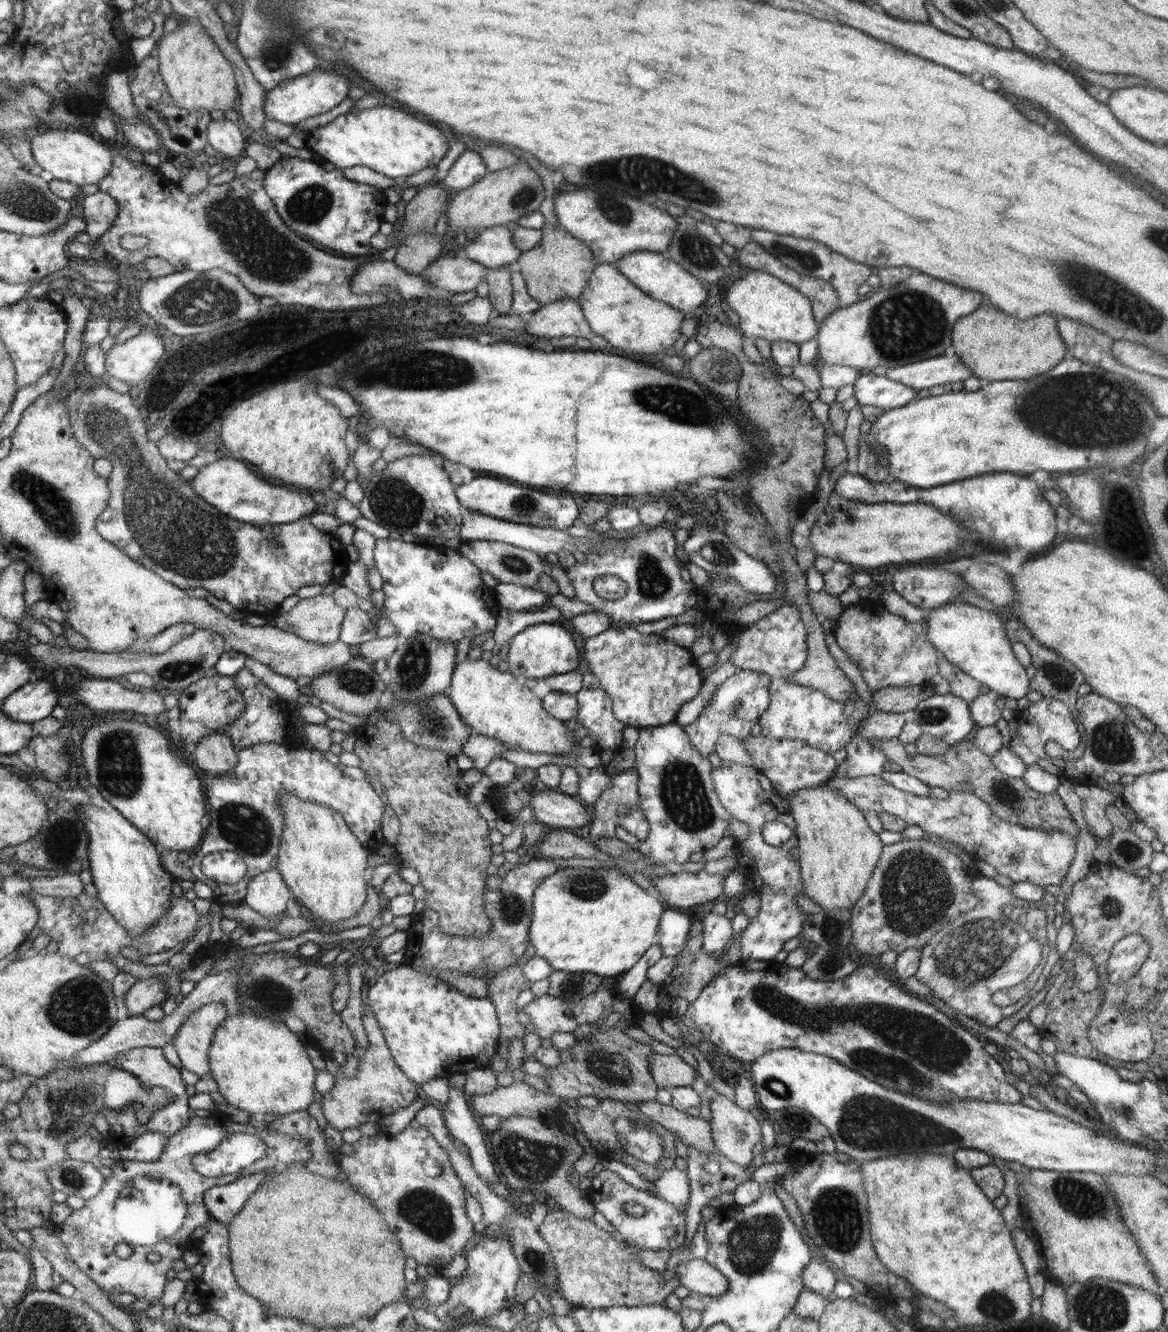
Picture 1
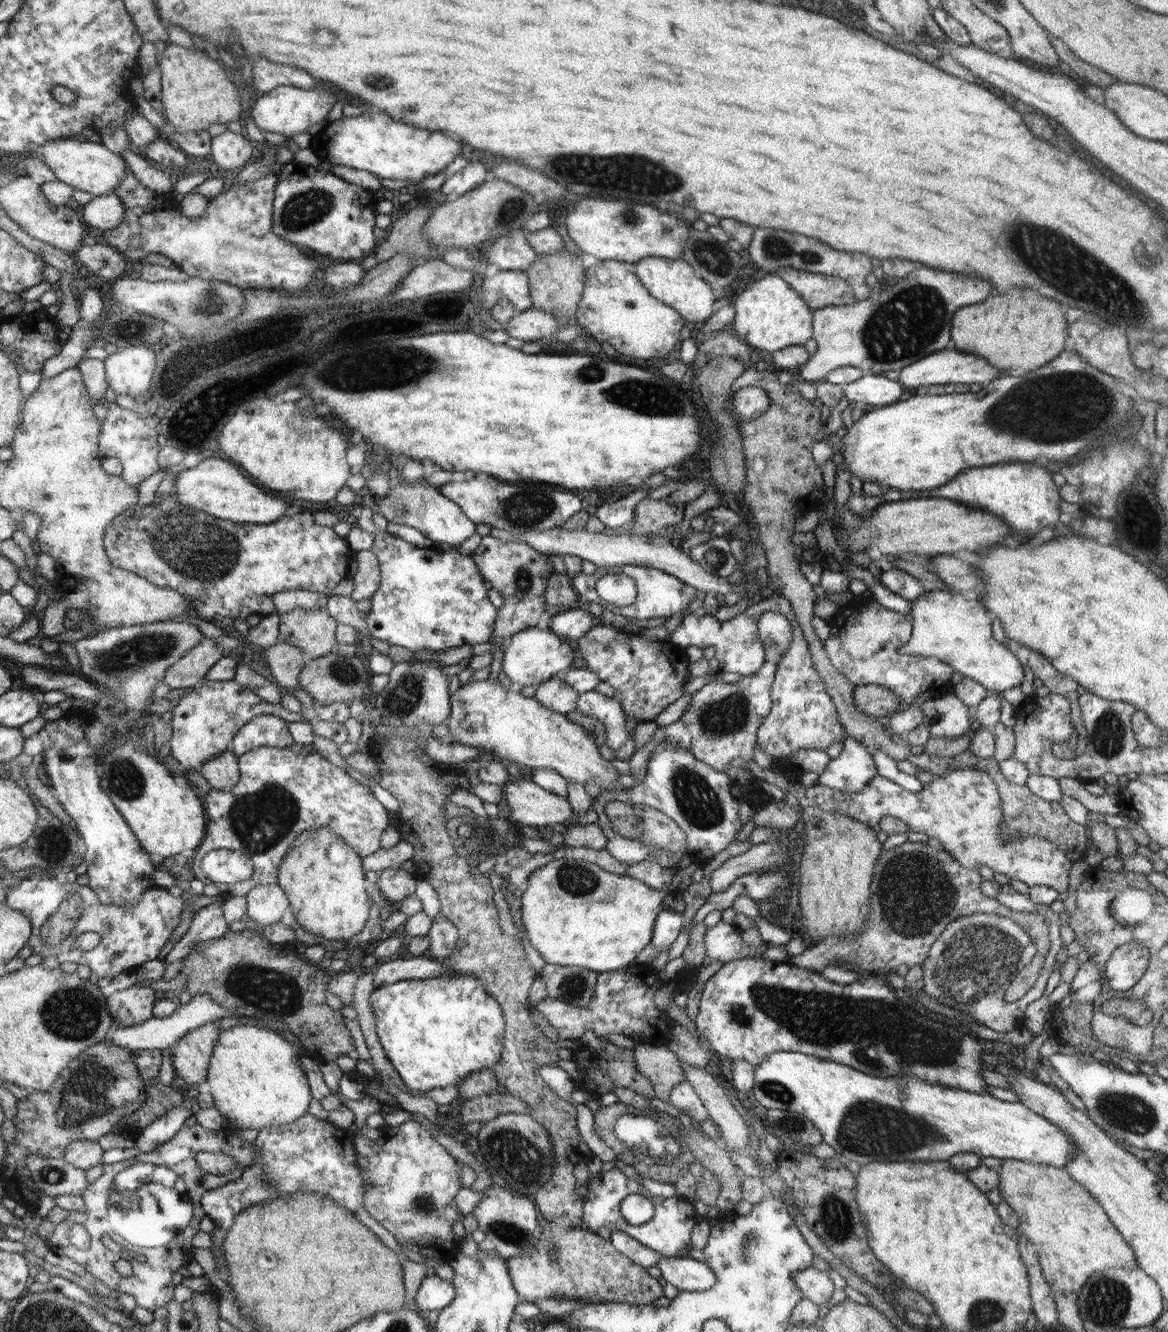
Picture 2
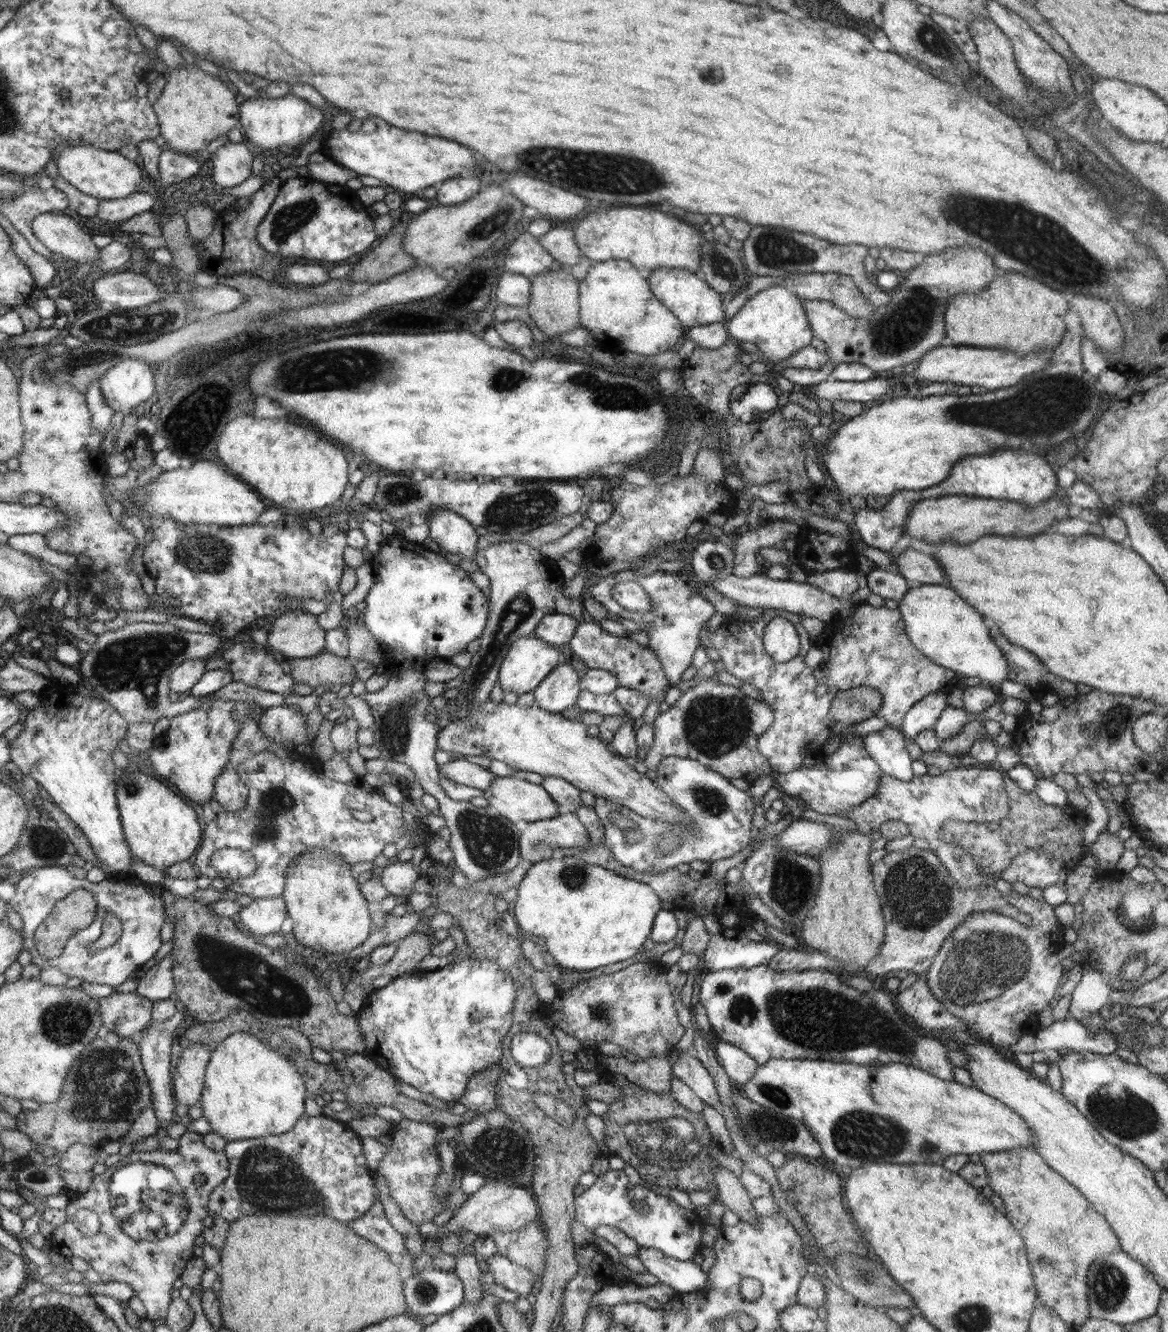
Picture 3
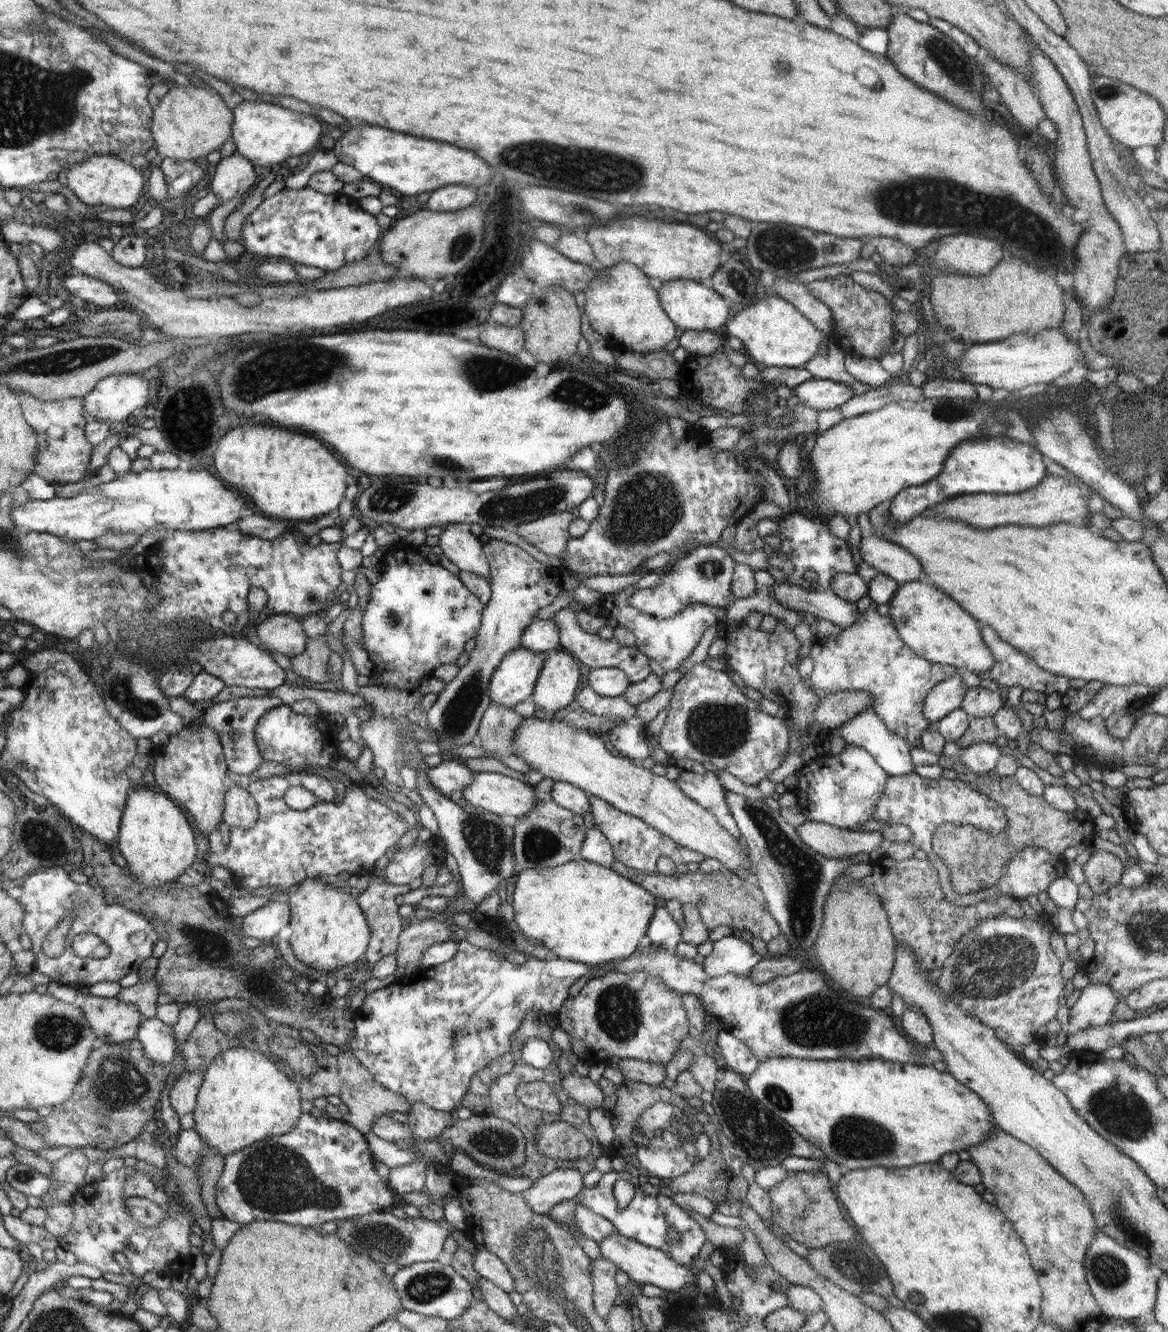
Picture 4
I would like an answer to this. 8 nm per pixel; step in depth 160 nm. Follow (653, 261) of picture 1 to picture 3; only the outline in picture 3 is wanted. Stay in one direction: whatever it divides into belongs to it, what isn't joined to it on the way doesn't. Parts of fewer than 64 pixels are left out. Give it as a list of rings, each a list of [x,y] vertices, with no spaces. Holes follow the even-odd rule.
[[[661,266],[645,275],[651,285],[651,291],[662,301],[685,327],[702,326],[724,320],[726,298],[707,283],[704,278],[689,270],[666,268]]]

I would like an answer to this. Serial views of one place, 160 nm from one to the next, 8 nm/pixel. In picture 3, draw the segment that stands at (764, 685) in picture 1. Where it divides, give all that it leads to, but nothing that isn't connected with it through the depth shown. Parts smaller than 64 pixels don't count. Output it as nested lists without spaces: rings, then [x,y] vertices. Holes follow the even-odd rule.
[[[776,617],[766,625],[762,644],[766,653],[776,662],[793,660],[800,652],[800,636],[790,621]],[[704,646],[696,650],[691,661],[691,665],[697,670],[693,677],[695,684],[682,692],[680,699],[671,705],[668,712],[660,713],[654,720],[654,744],[648,749],[646,759],[642,760],[640,765],[646,764],[648,770],[656,770],[664,758],[672,756],[691,758],[700,761],[726,778],[744,778],[751,784],[757,778],[773,773],[770,761],[757,749],[757,742],[758,738],[772,727],[774,712],[763,699],[757,701],[745,696],[740,688],[720,683],[720,676],[714,667],[714,662],[707,656]]]

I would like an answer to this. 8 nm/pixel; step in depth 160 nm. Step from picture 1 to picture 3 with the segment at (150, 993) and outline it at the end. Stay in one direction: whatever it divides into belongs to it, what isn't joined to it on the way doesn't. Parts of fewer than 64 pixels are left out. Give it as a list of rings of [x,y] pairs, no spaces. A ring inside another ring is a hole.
[[[114,991],[111,995],[100,997],[96,1001],[99,1004],[99,1012],[102,1014],[104,1026],[118,1036],[130,1039],[132,1034],[145,1031],[154,1019],[151,1015],[153,1001],[136,994],[134,991],[127,993],[116,993]]]

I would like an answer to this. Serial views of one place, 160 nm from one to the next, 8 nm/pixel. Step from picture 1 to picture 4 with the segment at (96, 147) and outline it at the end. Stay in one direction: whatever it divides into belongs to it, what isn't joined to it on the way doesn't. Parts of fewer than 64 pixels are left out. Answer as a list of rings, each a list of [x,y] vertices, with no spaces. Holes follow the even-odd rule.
[[[94,155],[90,159],[84,159],[76,163],[72,171],[68,171],[64,184],[78,196],[78,200],[90,206],[105,204],[112,209],[130,209],[134,206],[142,194],[144,188],[144,176],[134,169],[126,161],[122,161],[112,155]]]

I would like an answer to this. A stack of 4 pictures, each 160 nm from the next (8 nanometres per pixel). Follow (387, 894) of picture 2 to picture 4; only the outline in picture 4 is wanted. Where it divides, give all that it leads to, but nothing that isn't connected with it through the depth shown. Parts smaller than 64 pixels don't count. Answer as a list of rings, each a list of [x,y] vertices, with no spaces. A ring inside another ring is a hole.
[[[432,836],[431,839],[424,843],[420,840],[416,840],[412,846],[398,848],[398,850],[395,851],[392,862],[390,862],[383,871],[383,876],[386,877],[388,883],[394,885],[408,885],[410,880],[420,877],[426,868],[442,864],[446,853],[447,850],[444,848],[442,840],[439,840],[437,836]]]

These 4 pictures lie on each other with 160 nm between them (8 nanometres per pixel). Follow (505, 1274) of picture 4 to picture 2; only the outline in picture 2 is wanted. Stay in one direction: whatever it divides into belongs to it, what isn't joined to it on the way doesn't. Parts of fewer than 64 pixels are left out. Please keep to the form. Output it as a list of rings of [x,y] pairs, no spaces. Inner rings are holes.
[[[549,1222],[544,1227],[539,1245],[528,1257],[507,1257],[508,1274],[511,1276],[519,1296],[533,1302],[538,1298],[564,1297],[578,1299],[588,1303],[630,1303],[635,1305],[653,1304],[654,1300],[663,1296],[663,1287],[658,1279],[652,1277],[643,1265],[636,1264],[630,1257],[621,1253],[610,1240],[600,1237],[598,1233],[585,1228],[560,1228]]]

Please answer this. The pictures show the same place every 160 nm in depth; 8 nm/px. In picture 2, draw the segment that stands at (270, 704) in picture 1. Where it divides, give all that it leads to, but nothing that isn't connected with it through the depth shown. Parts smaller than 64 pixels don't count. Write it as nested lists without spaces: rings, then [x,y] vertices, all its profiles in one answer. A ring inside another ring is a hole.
[[[260,715],[235,734],[230,749],[242,756],[258,747],[288,748],[292,746],[290,734],[287,721],[274,715]]]

